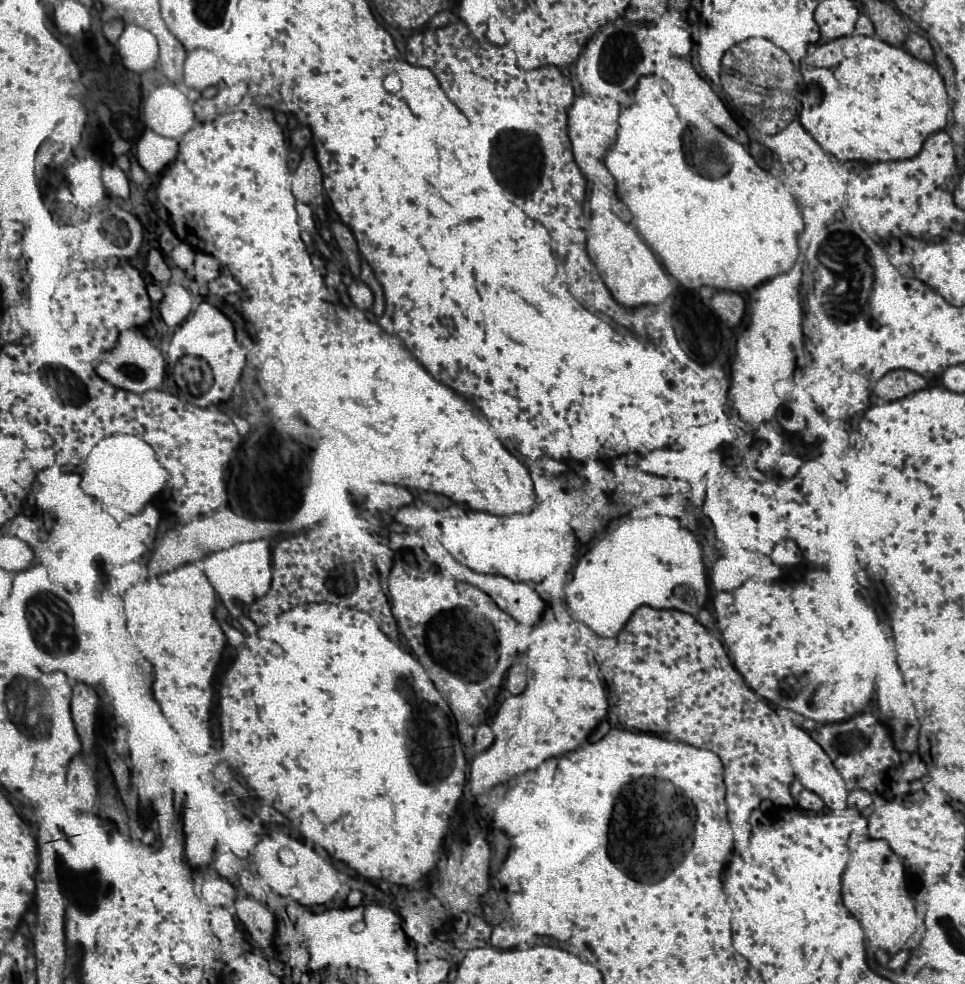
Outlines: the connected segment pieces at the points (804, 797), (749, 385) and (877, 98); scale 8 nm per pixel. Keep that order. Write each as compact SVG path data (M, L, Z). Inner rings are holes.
M808 789L800 791L800 795L796 797L796 805L800 809L806 809L806 811L820 811L820 809L824 809L822 799L818 795L814 795L812 791L808 791Z
M794 265L788 273L756 287L750 295L750 325L736 343L736 356L730 366L729 400L738 409L740 419L746 423L770 421L776 409L782 405L782 397L776 395L776 383L788 381L796 375L798 361L804 357L804 333L802 333L802 305L800 305L800 281L802 267Z
M850 35L818 45L814 53L802 59L804 97L800 123L822 145L822 149L840 161L896 161L920 153L924 141L948 125L948 93L942 75L930 63L912 57L906 49L892 47L876 37Z

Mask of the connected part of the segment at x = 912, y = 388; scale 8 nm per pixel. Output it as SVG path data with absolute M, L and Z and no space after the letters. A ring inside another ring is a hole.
M908 369L890 371L874 383L874 391L884 401L896 401L900 397L908 397L908 393L916 393L916 389L924 389L924 387L926 387L926 379Z

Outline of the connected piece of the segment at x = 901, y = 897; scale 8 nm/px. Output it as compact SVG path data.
M860 841L860 845L848 861L842 879L842 895L844 905L860 921L870 943L886 951L888 955L896 955L898 951L902 951L906 941L916 931L918 915L912 897L904 889L904 869L900 859L890 851L886 841Z

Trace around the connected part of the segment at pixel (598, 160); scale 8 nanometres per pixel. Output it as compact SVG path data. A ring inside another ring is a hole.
M582 93L574 99L572 107L568 109L568 135L572 141L572 153L586 175L588 181L594 183L596 189L612 195L614 193L614 177L608 173L608 169L602 165L602 157L608 151L608 147L616 141L618 131L618 113L620 105L610 97L596 97L590 93Z

